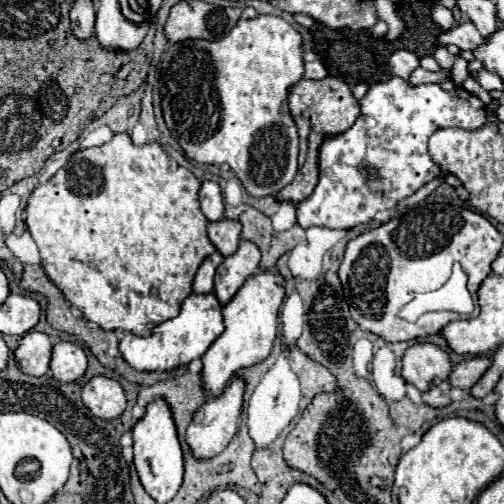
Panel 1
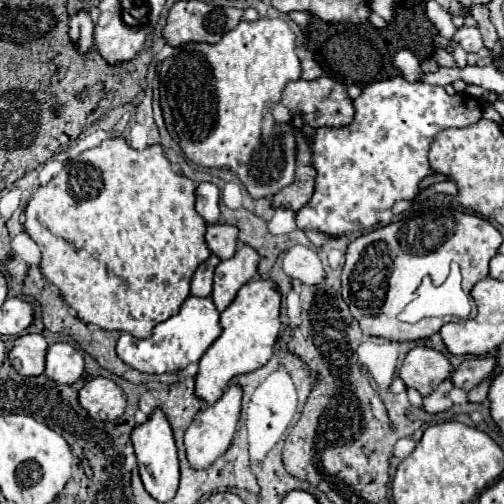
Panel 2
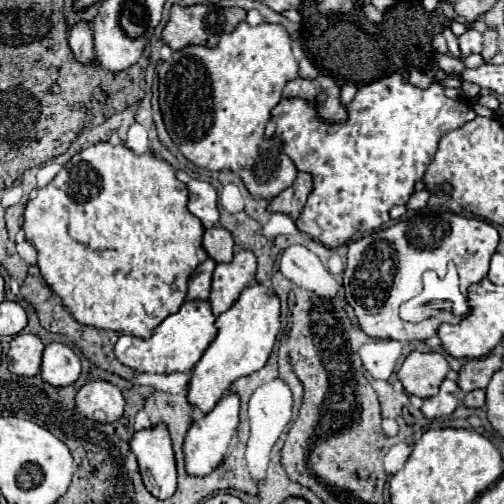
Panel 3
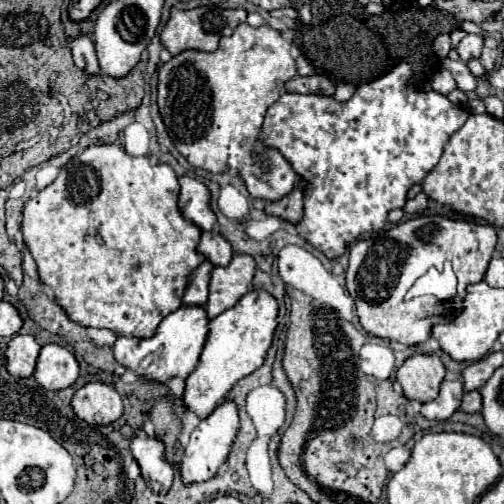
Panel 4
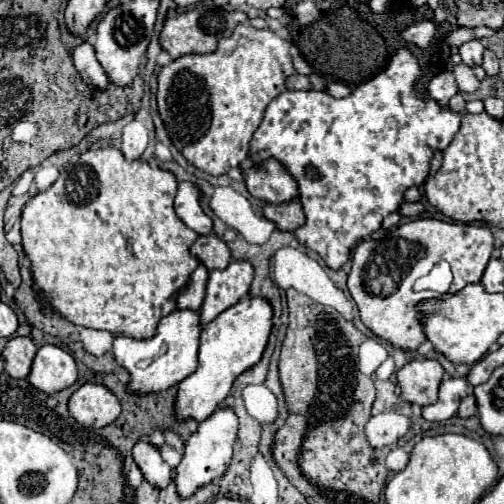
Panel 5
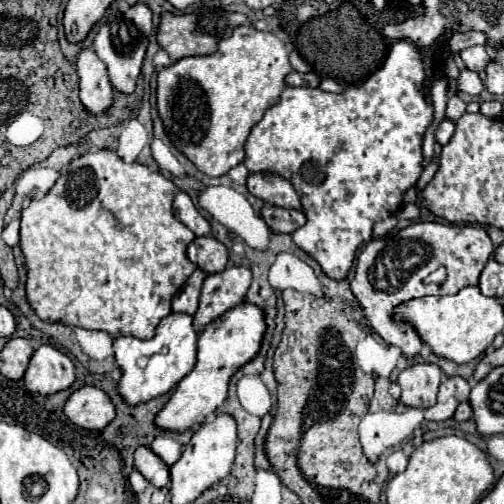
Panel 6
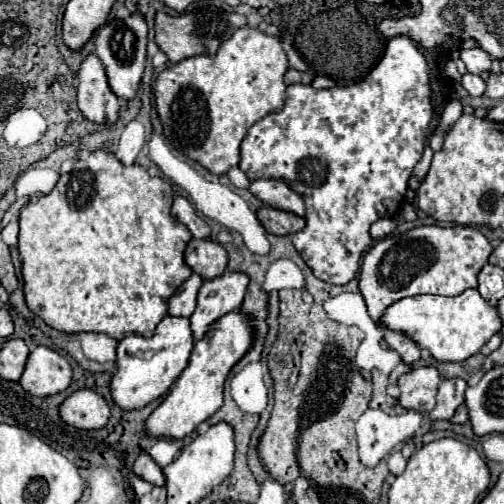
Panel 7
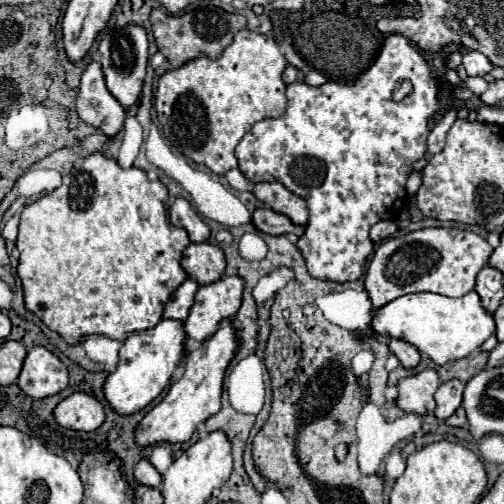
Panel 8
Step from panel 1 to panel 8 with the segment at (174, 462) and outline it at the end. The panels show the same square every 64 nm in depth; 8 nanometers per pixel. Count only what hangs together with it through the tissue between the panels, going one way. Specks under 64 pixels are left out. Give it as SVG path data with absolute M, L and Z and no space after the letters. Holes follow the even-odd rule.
M140 460L140 462L136 464L134 480L136 480L138 484L152 486L152 488L156 488L156 486L162 484L162 476L160 476L160 472L158 472L148 460Z

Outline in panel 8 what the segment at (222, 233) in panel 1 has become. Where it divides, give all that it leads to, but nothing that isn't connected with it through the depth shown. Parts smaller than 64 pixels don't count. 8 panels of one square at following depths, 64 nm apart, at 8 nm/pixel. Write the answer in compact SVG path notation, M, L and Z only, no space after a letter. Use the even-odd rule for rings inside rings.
M210 242L190 244L184 250L180 264L182 264L184 272L188 274L188 278L198 282L200 286L220 280L224 268L226 268L224 252L220 252L220 248Z

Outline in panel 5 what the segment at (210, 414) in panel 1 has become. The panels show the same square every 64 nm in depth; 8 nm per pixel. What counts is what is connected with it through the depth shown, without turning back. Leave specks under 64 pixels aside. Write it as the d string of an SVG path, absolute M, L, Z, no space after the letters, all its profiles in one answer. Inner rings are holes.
M218 408L210 418L198 424L198 430L188 438L182 462L174 468L176 490L180 498L190 498L198 488L222 476L232 460L232 448L238 434L238 418L230 408Z

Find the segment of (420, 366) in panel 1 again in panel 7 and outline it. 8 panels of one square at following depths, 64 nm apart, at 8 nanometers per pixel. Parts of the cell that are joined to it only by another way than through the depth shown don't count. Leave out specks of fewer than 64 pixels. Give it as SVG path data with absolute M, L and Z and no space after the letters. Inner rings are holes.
M434 366L416 368L398 380L400 406L406 410L416 410L428 414L436 406L436 390L440 384L440 374Z

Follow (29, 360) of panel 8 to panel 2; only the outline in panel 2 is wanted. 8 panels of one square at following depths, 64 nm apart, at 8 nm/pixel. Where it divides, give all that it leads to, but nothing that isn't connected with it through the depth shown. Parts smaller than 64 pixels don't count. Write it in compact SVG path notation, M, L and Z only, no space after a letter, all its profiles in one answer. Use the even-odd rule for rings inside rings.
M66 342L48 346L44 374L56 384L74 384L84 372L84 358L80 350Z

